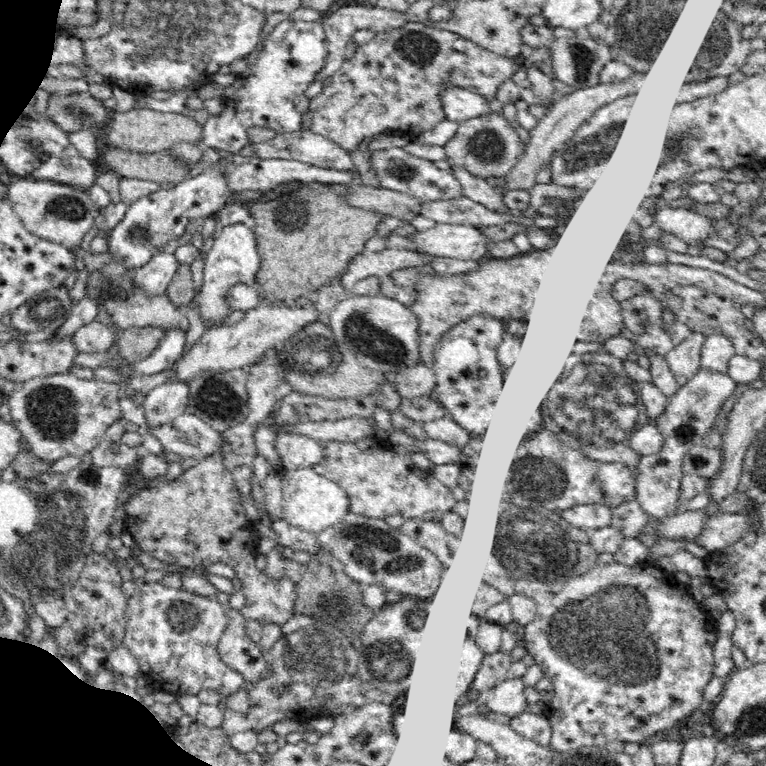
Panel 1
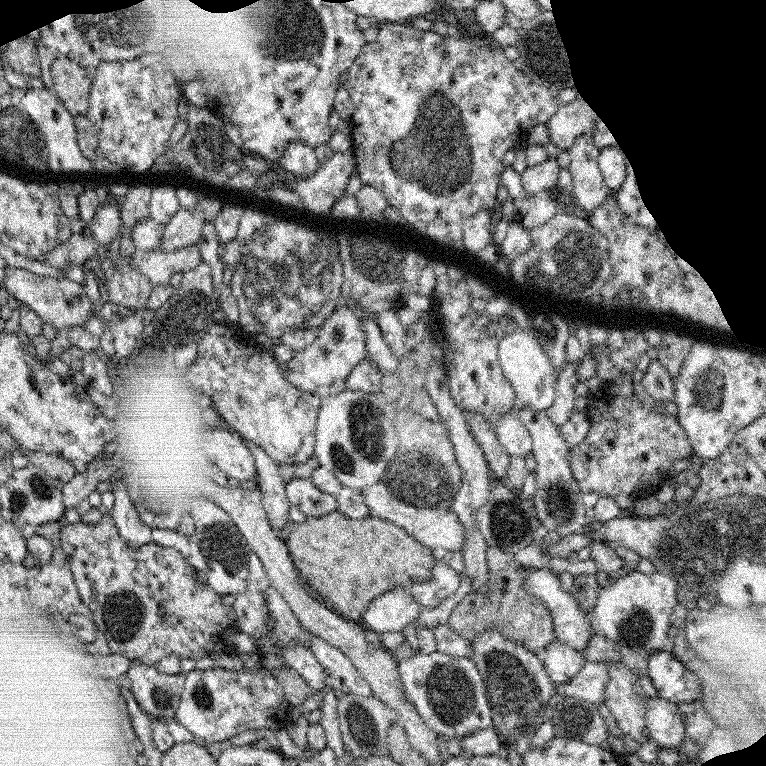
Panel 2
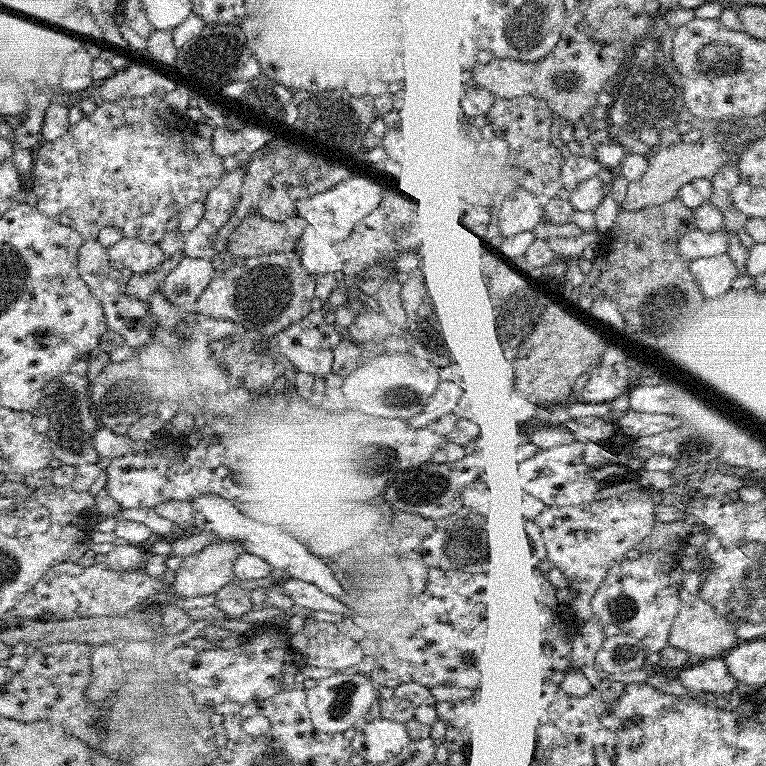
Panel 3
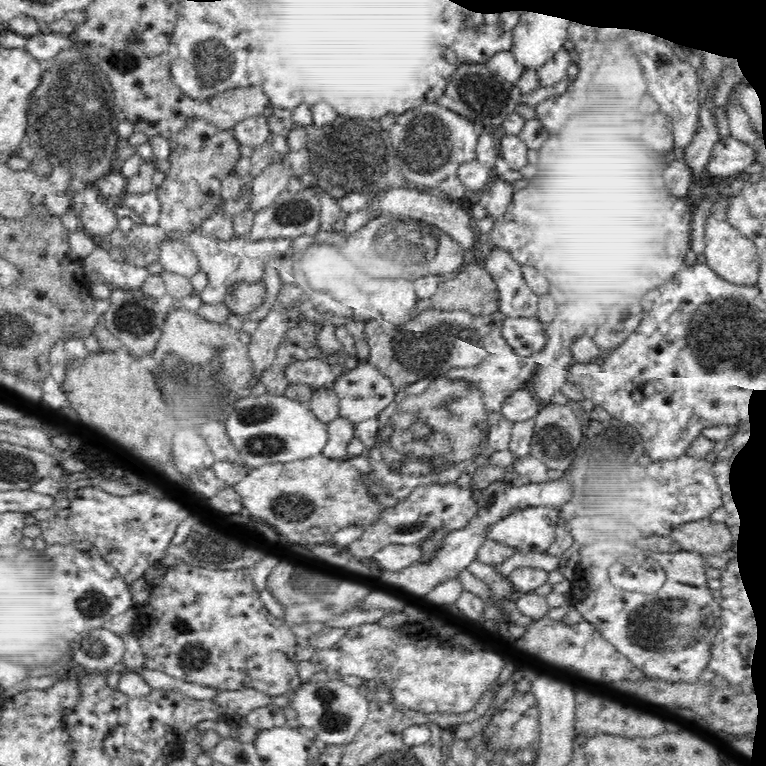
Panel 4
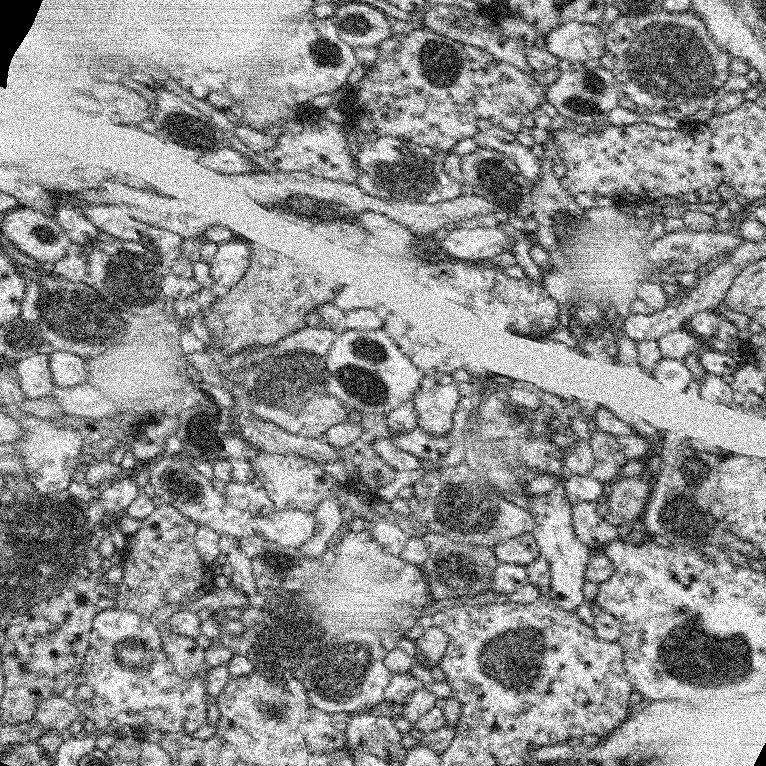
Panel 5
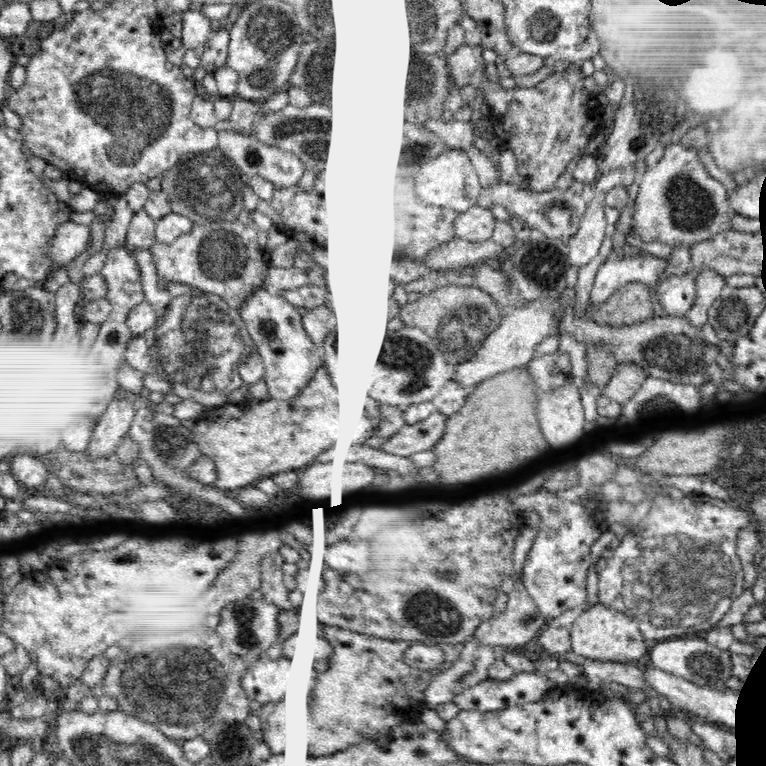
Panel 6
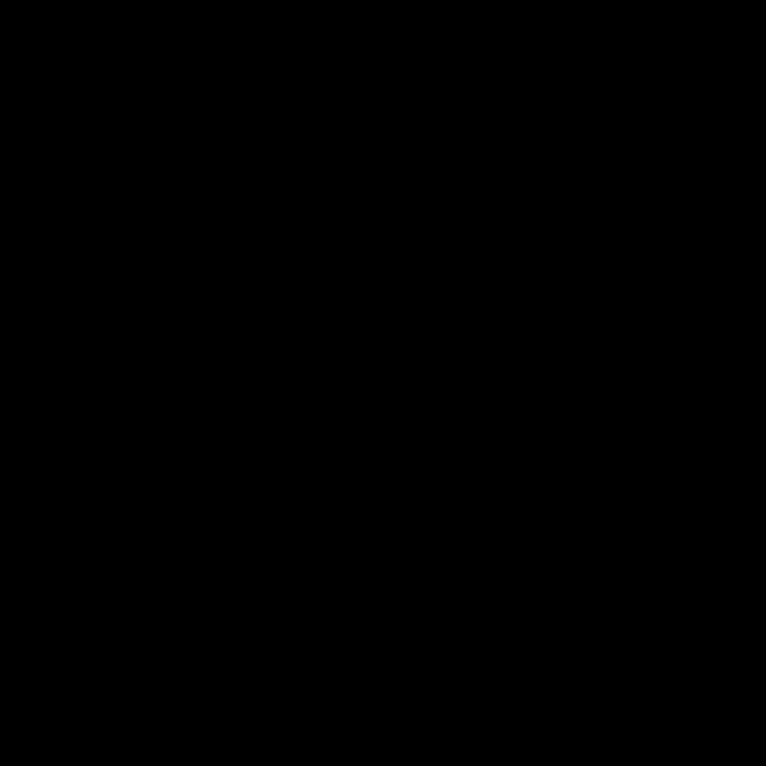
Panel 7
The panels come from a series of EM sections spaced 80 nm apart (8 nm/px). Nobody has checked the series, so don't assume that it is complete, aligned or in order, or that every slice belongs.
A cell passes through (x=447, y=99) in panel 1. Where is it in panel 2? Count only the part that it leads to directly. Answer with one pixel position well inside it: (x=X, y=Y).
(x=134, y=532)

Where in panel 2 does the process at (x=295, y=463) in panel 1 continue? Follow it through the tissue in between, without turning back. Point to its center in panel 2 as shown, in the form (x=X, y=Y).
(x=515, y=441)

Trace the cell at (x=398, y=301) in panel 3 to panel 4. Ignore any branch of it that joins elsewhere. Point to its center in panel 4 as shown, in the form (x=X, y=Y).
(x=261, y=344)

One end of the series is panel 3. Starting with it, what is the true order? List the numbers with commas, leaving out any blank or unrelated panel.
3, 4, 5, 2, 6, 1

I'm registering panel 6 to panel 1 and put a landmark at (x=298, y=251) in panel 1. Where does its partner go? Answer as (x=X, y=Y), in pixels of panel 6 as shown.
(x=490, y=430)

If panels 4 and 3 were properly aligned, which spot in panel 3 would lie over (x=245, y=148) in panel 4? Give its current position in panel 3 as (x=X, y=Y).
(x=482, y=113)

